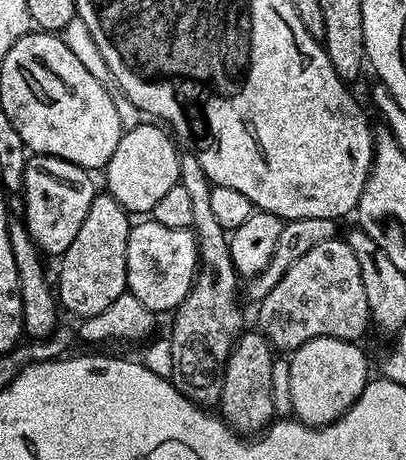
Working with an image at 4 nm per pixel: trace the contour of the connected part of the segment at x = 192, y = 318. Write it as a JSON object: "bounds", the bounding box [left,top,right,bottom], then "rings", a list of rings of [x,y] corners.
{"bounds":[170,151,246,406],"rings":[[[185,151],[180,157],[179,184],[186,186],[186,191],[190,193],[192,200],[193,222],[191,229],[196,233],[196,248],[200,252],[200,259],[196,281],[192,283],[186,298],[174,310],[174,315],[171,317],[173,320],[172,333],[170,333],[172,342],[172,374],[170,379],[172,385],[194,403],[201,406],[216,406],[219,405],[222,394],[226,362],[230,358],[233,346],[236,345],[236,341],[240,339],[246,328],[244,312],[240,309],[241,297],[238,295],[238,284],[236,288],[238,273],[232,261],[232,245],[229,233],[222,226],[218,226],[216,216],[210,210],[210,196],[214,185],[209,180],[206,170],[202,170],[202,162],[198,162],[195,151]]]}

